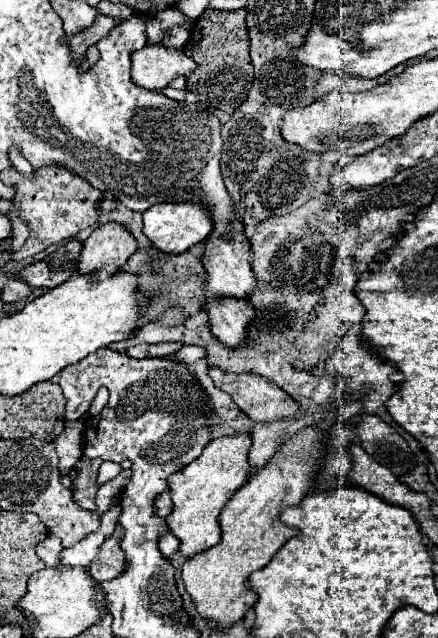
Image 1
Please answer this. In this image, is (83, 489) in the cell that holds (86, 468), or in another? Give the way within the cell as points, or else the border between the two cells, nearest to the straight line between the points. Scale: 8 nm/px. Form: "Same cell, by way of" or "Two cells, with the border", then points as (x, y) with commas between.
Same cell, by way of (84, 479)

